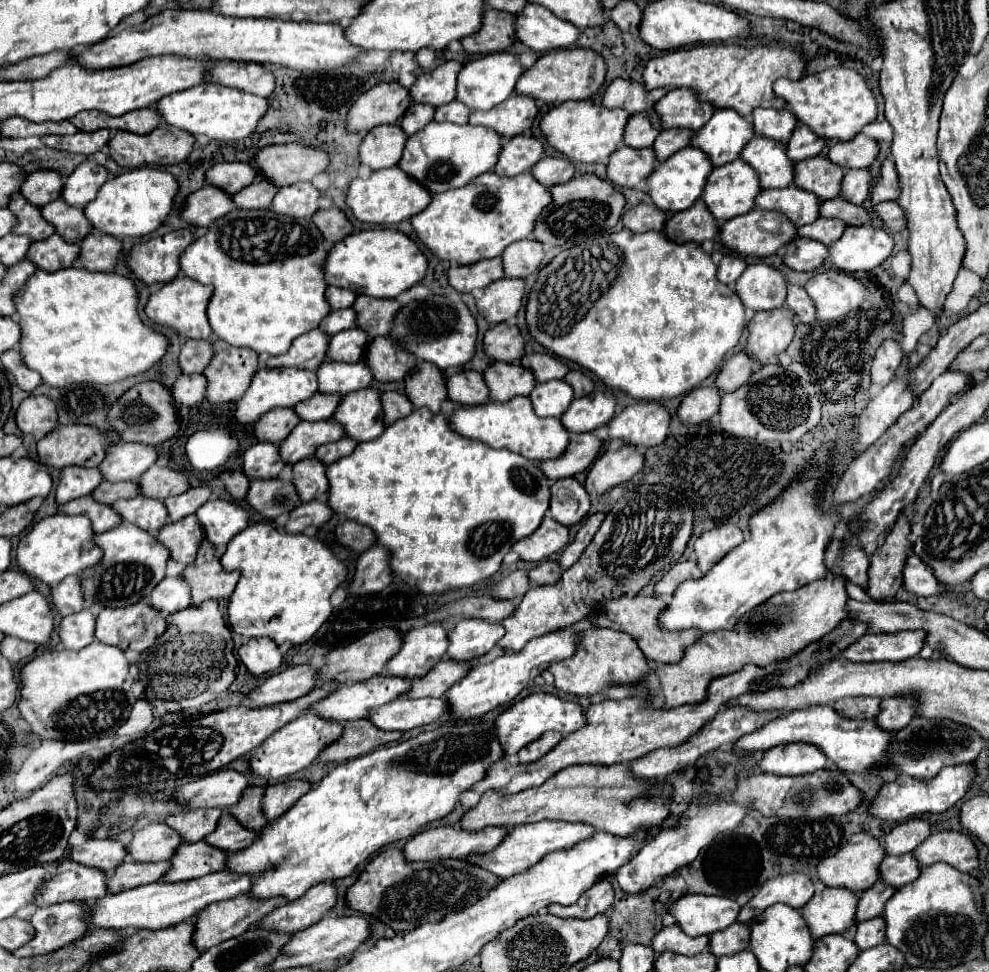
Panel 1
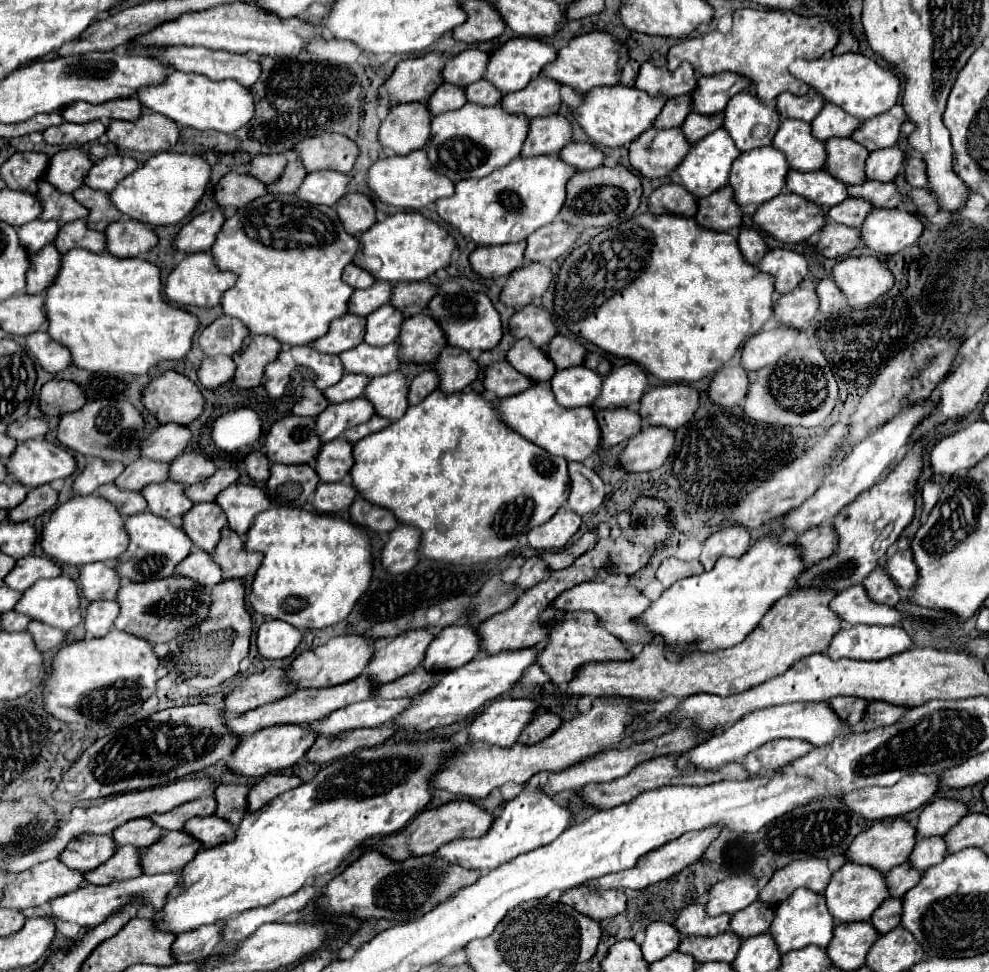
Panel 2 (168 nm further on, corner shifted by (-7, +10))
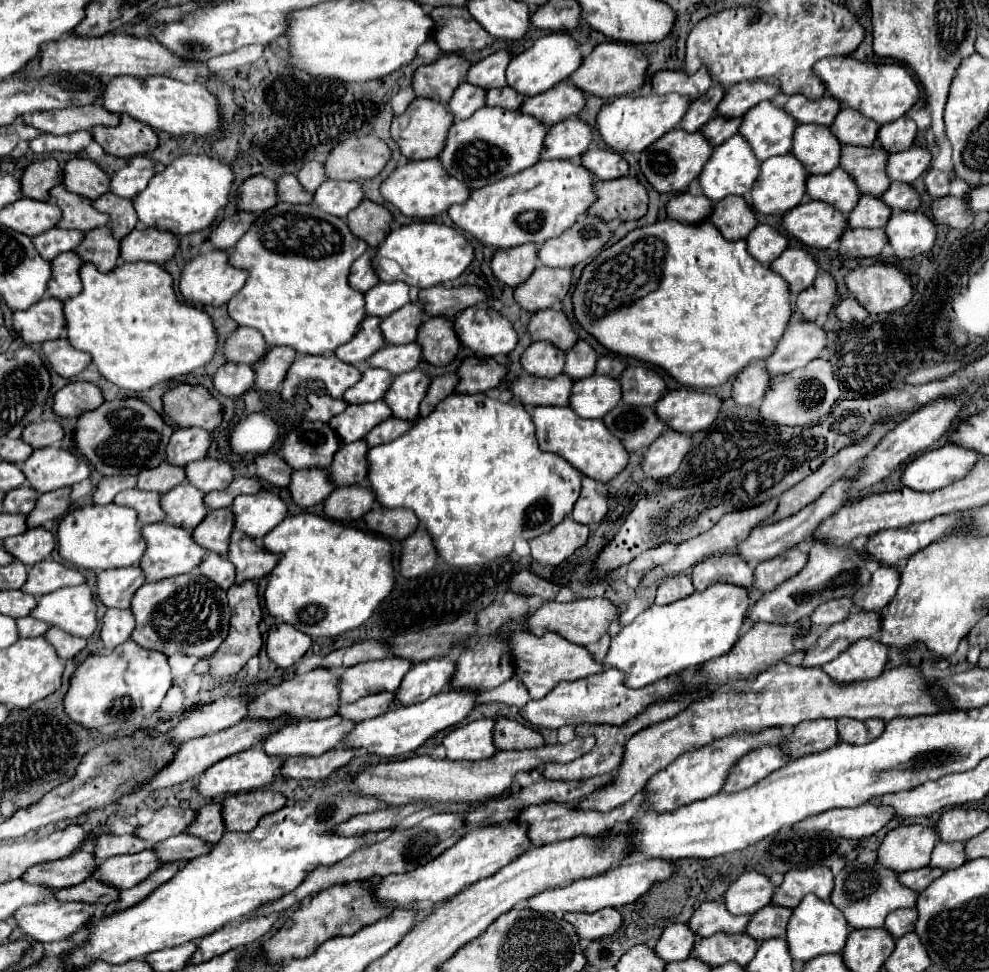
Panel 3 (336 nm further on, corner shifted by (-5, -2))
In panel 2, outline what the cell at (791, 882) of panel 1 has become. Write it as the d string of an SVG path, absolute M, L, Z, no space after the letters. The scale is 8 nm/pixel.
M823 858L795 860L773 874L767 886L759 892L759 900L769 904L779 904L787 900L793 894L793 890L801 886L813 892L823 892L829 880L831 880L831 870L827 868L827 860Z

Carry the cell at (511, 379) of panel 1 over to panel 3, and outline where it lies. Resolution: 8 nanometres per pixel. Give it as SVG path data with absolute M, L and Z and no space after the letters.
M533 342L523 354L521 354L521 368L539 378L555 378L563 372L563 356L559 348L547 342Z

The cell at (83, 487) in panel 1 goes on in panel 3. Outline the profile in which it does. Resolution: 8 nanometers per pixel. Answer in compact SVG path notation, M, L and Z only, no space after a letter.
M103 476L93 492L93 504L109 504L115 494L135 488L135 476Z

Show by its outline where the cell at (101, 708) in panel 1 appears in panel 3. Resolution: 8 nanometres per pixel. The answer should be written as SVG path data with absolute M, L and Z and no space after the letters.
M127 640L111 652L95 652L79 664L69 678L63 708L75 724L89 730L99 730L105 724L153 714L171 684L173 676L167 658L161 652L145 650L133 640Z

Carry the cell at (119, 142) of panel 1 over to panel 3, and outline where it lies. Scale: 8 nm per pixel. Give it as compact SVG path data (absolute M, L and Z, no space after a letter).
M121 116L121 124L115 128L99 126L91 130L91 134L105 152L127 160L133 156L149 154L159 146L157 132L131 116Z

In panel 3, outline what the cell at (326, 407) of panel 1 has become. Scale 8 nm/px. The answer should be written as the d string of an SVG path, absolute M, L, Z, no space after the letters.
M369 368L363 372L361 380L343 394L343 400L347 404L363 404L363 402L381 400L381 396L385 396L389 384L391 384L391 374L387 374L379 368Z

